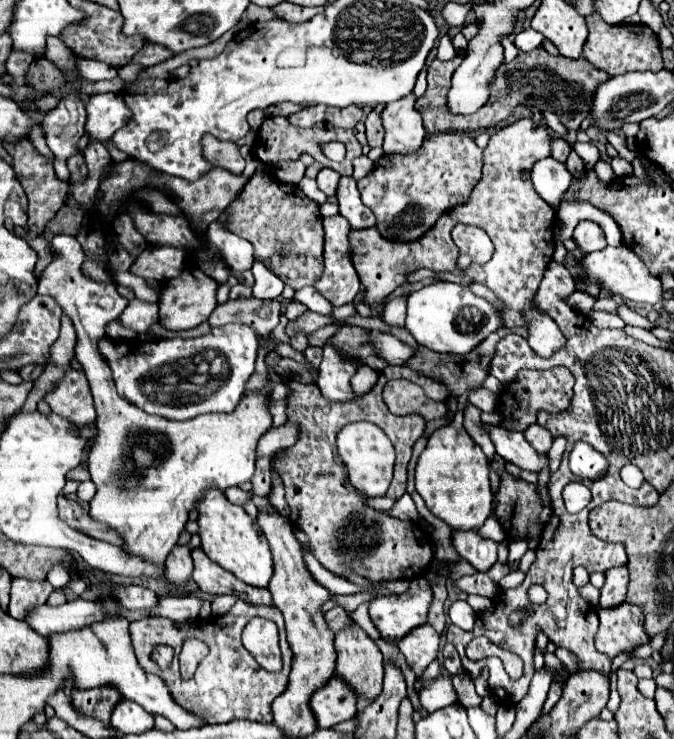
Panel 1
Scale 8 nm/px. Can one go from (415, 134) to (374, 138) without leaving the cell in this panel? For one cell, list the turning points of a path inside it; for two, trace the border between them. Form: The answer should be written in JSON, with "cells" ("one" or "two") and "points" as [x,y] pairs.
{"cells":"two","points":[[382,147],[383,139],[385,136],[385,130],[382,126],[382,119],[380,114],[382,113],[382,110],[384,110],[384,105]]}

